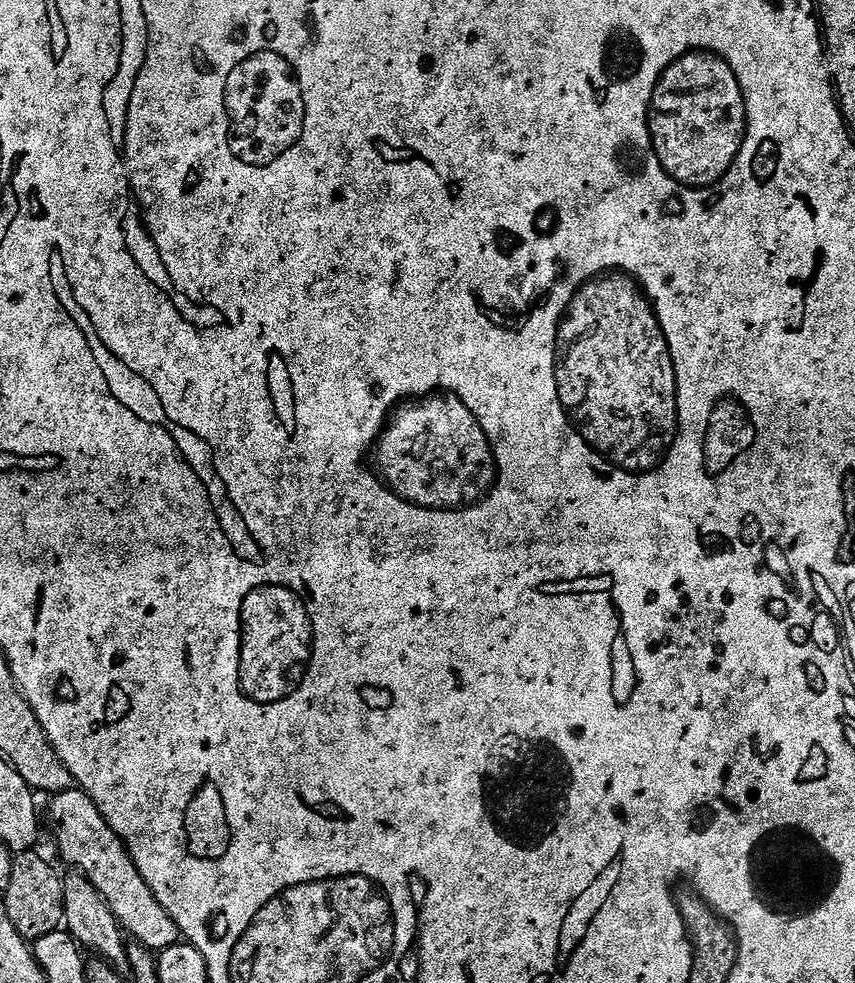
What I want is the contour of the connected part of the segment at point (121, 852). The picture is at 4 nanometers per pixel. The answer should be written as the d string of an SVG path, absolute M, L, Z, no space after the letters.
M83 790L57 792L51 797L46 809L50 835L60 848L63 863L71 866L77 873L83 873L104 897L110 911L119 921L120 928L133 941L139 942L153 953L159 954L165 948L181 943L180 928L166 914L166 910L154 898L150 886L142 878L138 866L134 866L134 858L118 834L102 818L98 806Z

